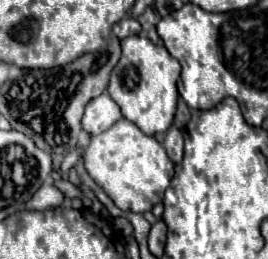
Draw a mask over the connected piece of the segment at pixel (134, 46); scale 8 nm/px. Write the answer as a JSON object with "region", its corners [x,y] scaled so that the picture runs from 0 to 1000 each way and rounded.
{"region":[[[478,139],[478,147],[455,154],[455,224],[440,232],[440,247],[418,270],[410,324],[403,324],[403,363],[448,409],[463,456],[500,471],[537,517],[575,525],[575,517],[619,510],[642,486],[649,432],[657,432],[657,394],[664,394],[664,340],[657,340],[664,301],[672,301],[672,247],[664,247],[657,224],[634,216],[634,201],[612,178],[582,178],[537,139]]]}

